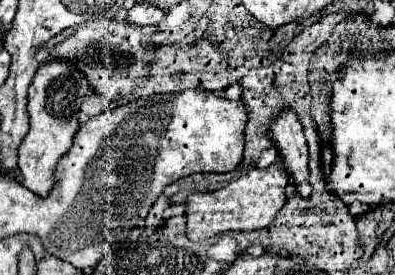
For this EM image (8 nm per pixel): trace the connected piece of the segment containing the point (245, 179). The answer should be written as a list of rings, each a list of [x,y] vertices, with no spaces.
[[[280,165],[266,169],[250,169],[240,179],[212,193],[192,193],[186,199],[186,235],[190,241],[210,239],[226,231],[256,231],[264,229],[286,203],[288,171]]]

